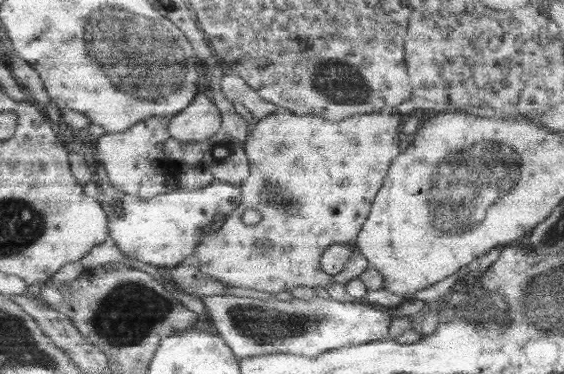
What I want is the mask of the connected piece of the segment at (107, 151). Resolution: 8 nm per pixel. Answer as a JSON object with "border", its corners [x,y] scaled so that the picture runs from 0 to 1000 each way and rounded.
{"border":[[[278,310],[245,329],[225,350],[181,361],[172,406],[197,463],[207,505],[225,511],[229,521],[248,524],[250,532],[271,532],[296,511],[293,489],[300,492],[305,473],[321,471],[328,455],[317,449],[293,409],[289,377],[303,366],[301,316]]]}

